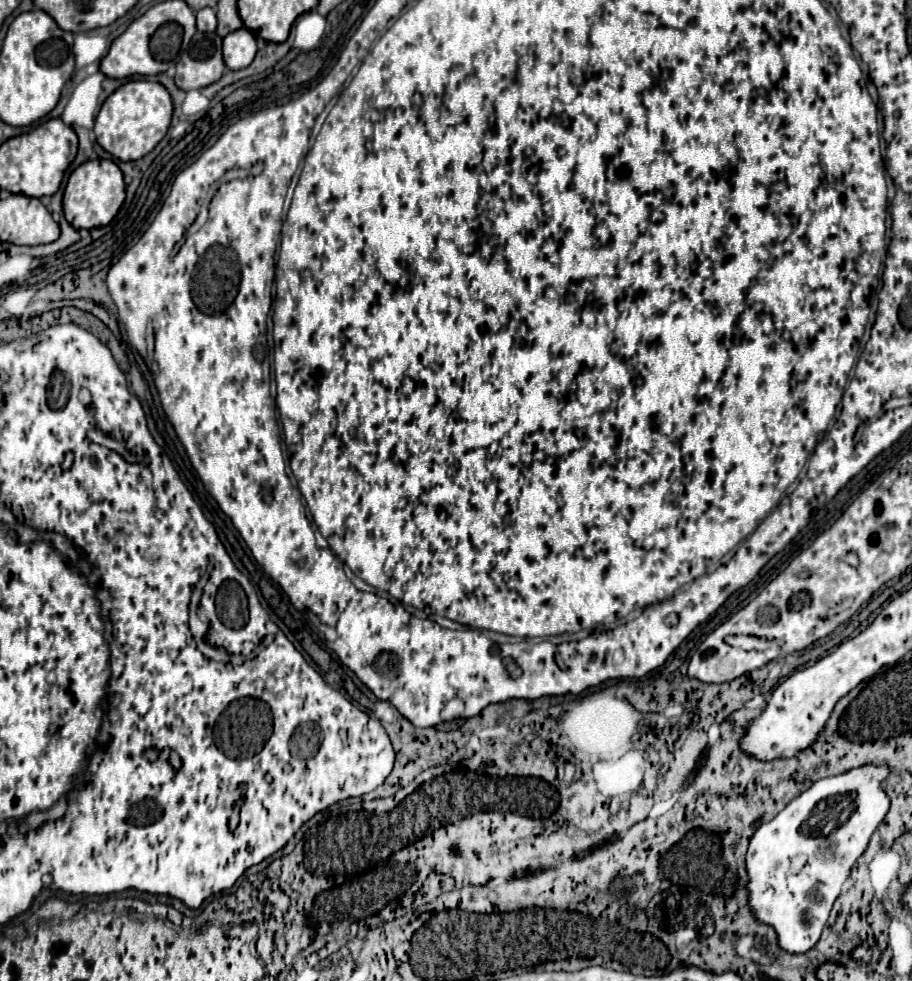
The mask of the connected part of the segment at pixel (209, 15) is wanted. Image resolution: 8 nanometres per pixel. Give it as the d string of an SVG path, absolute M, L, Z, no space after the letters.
M210 7L200 9L196 13L196 27L198 27L198 31L204 31L204 33L216 31L216 13L214 13L214 9L210 9Z

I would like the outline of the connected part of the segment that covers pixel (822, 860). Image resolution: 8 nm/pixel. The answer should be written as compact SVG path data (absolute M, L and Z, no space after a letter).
M862 765L840 775L818 779L812 787L792 799L772 821L764 823L754 833L746 855L750 905L760 921L776 929L784 951L806 953L818 943L832 903L840 895L842 883L848 879L852 865L866 851L872 833L884 821L890 809L890 797L884 791L884 781L888 775L888 765Z

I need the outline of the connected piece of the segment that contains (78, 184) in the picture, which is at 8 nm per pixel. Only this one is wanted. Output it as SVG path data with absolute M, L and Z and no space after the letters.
M110 159L86 161L80 167L76 167L68 177L64 197L62 197L64 217L74 229L104 227L114 219L114 215L122 207L126 197L124 191L126 191L126 185L122 179L122 171L118 169L116 163L112 163Z

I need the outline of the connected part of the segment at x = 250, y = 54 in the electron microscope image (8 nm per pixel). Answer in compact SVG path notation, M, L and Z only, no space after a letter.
M246 27L228 33L222 43L222 55L226 67L232 71L248 67L256 55L256 37Z

